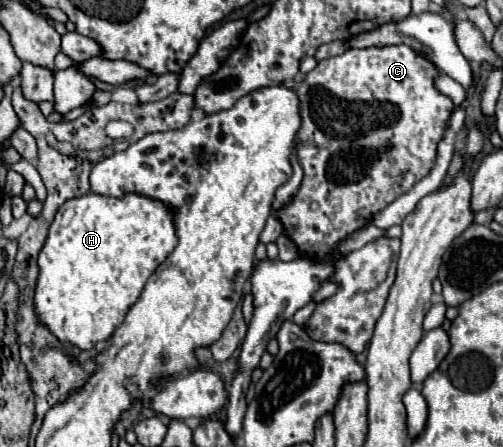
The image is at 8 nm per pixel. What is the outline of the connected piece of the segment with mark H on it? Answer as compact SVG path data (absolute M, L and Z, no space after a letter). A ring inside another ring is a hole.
M87 193L75 199L69 199L67 203L63 203L49 227L49 237L47 243L43 247L43 251L39 253L39 279L37 279L37 289L35 289L35 311L41 319L43 325L47 325L51 329L51 333L61 339L63 343L71 343L77 349L91 349L95 347L97 341L109 339L113 335L113 331L119 327L119 323L123 323L127 311L131 309L131 305L139 299L147 279L153 275L153 271L167 259L167 255L175 249L177 245L177 233L175 233L175 209L171 209L169 205L165 205L159 199L151 199L139 193L127 193L121 199L117 197L107 197L107 195L99 195L99 193Z

